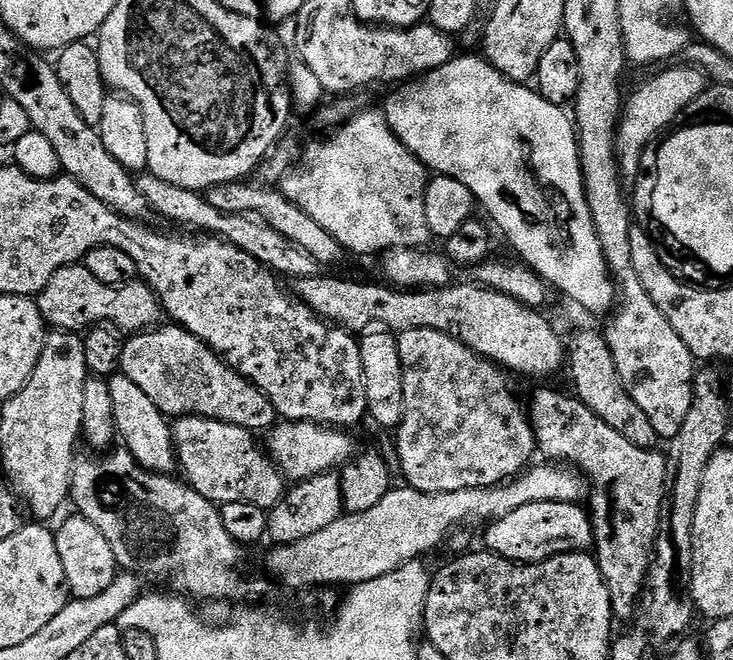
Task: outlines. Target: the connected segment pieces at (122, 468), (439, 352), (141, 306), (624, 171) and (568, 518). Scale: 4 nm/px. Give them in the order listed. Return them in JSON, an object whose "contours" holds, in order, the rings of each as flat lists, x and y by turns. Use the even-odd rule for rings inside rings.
{"contours":[[[117,448,117,452,109,451,104,454,109,456,101,460,84,460,81,464,79,461,72,469,70,491,75,511,99,524,106,534,117,565,133,576,149,576,160,584,169,584,173,593,193,601,244,602,248,595,262,595,263,582,247,580,239,572,245,549,226,534,219,507,202,498,183,479,146,470,127,448],[104,483,121,488,136,504,100,504,100,487]],[[411,328,396,336,396,349,400,355,400,387,402,389,402,411,400,414,400,427,395,429,396,456,400,459,400,472,404,475,403,483,407,487,425,492,426,494,442,494,446,490,474,490,475,488,494,488,497,484,505,483,525,471,529,467,532,452,537,451,536,436,532,432,532,421,528,419,525,405,516,401,512,393,512,384,509,373,495,365,490,360,470,350,462,342,442,334,438,330,425,328]],[[83,263,67,264,57,270,39,296,35,297,35,302,45,325,61,332,77,334,93,326,107,324,121,334,135,334,151,329,159,321,156,319,162,316,160,302,149,284,137,278,115,288,106,282,98,282,98,278,94,278]],[[668,66,665,67,664,69,665,72,660,72,657,74,657,76,652,76,649,78,648,81,645,82,644,85,641,86,640,89,637,90,636,93,633,94,632,97,629,98,627,97,626,103,623,105,621,114,620,114,620,119,618,121,618,127,616,129,616,158,618,161,618,167,620,169,620,174,621,177,628,178,628,176,636,176,640,172,640,159,643,158,644,156,644,151,647,150,648,148,648,143,655,141,657,137,661,135,675,120,678,118,678,114,682,114,682,110,686,110,686,106,690,106,690,102,694,102,694,98,698,98,705,90,706,87,706,76,703,72,699,70,699,68,696,67,691,67,691,66,681,66,682,68,670,68,674,66]],[[546,501,530,502,528,506,518,506,518,510,510,510,501,520,493,520,484,532,483,547,489,552,507,560,515,560,517,564,537,564,551,556,570,554,571,552,588,552,592,543,592,518,587,511,582,510,579,503]]]}

